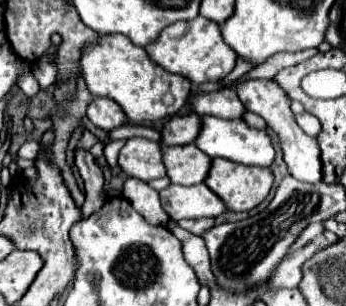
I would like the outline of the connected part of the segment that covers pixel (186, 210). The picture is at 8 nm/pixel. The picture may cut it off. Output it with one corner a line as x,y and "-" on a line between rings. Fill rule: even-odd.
171,183
167,189
159,191
159,197
165,213
173,221
219,217
225,211
225,203
213,191
209,191
205,183
195,187
179,187

